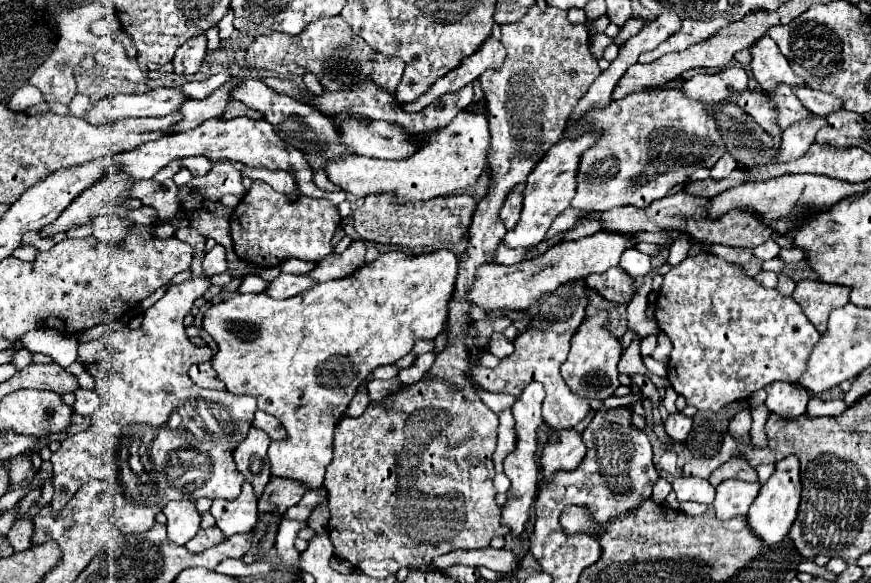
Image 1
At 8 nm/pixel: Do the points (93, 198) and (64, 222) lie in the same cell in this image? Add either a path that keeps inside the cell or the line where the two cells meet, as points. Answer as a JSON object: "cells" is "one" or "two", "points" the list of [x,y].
{"cells":"one","points":[[80,210]]}

